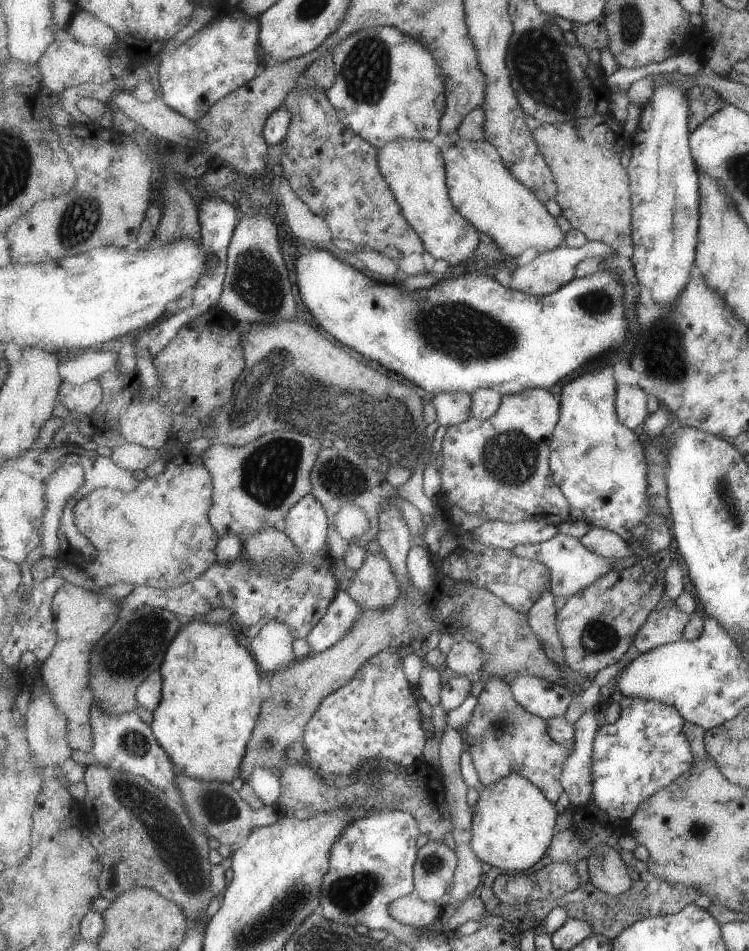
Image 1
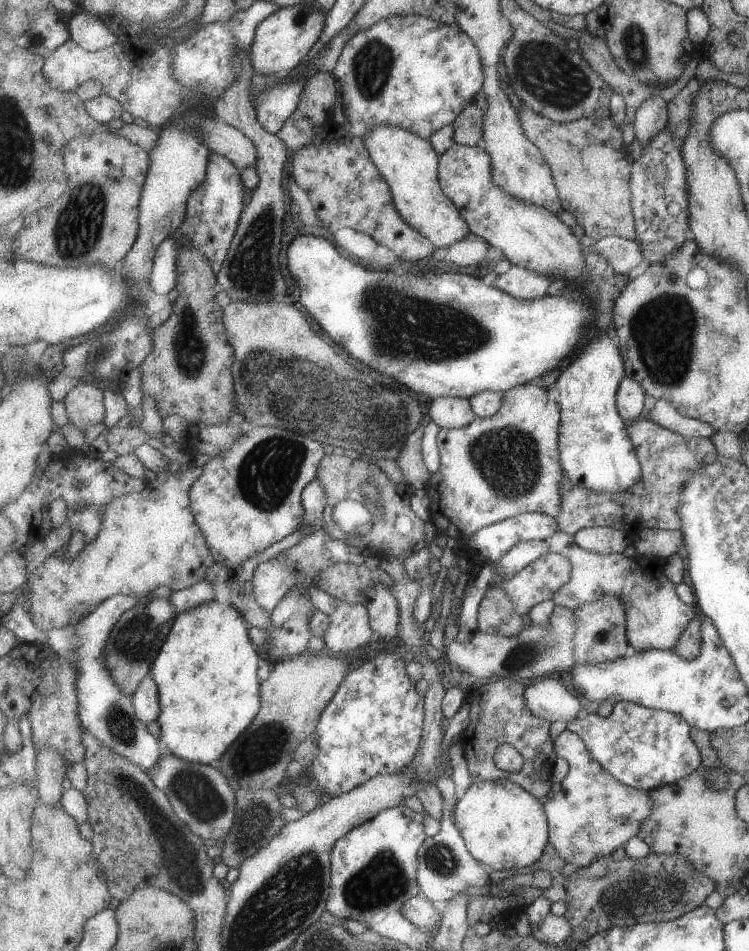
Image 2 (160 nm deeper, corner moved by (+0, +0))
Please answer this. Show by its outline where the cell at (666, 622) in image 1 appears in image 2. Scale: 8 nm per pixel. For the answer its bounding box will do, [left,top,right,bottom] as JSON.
[499,532,695,652]

